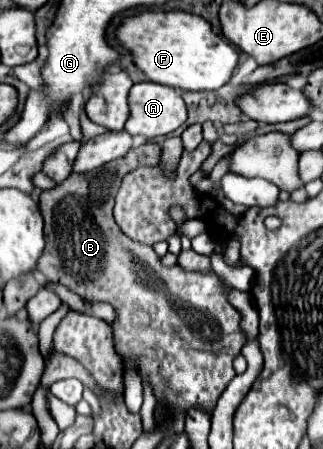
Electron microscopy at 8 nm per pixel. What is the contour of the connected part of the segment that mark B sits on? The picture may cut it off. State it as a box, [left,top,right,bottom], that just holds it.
[36,143,244,429]

